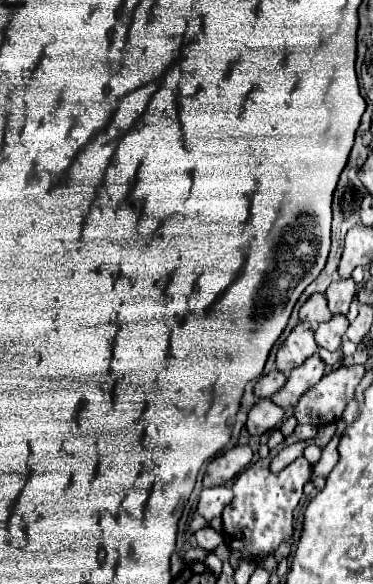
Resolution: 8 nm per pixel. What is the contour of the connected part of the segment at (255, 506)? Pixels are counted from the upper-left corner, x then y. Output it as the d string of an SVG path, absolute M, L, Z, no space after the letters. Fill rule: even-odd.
M273 450L267 458L255 462L247 470L243 470L233 482L233 500L223 510L223 534L227 534L227 544L233 550L231 566L237 568L241 558L257 558L263 554L275 552L285 538L293 536L293 508L299 504L303 496L303 486L311 478L311 464L305 458L297 458L279 474L269 470L273 458Z

